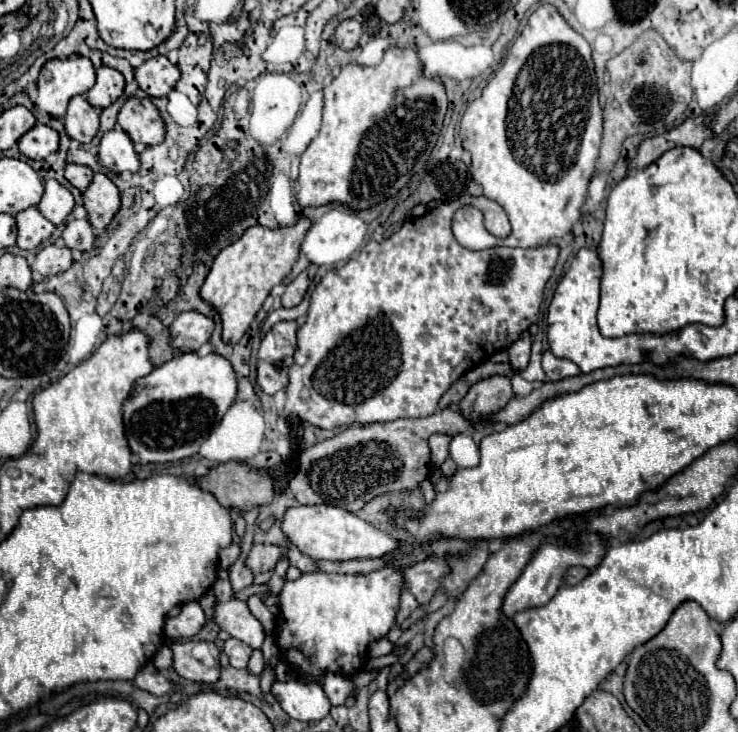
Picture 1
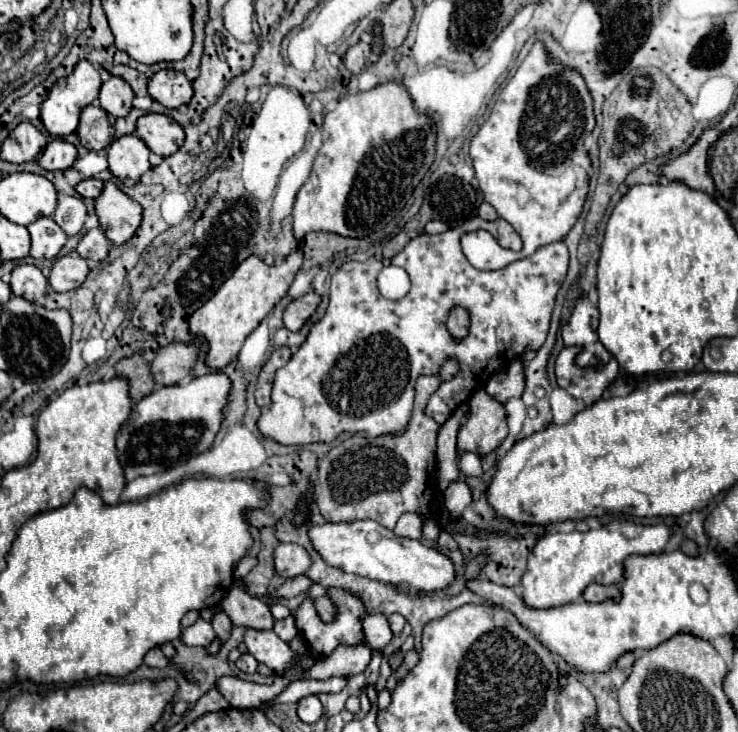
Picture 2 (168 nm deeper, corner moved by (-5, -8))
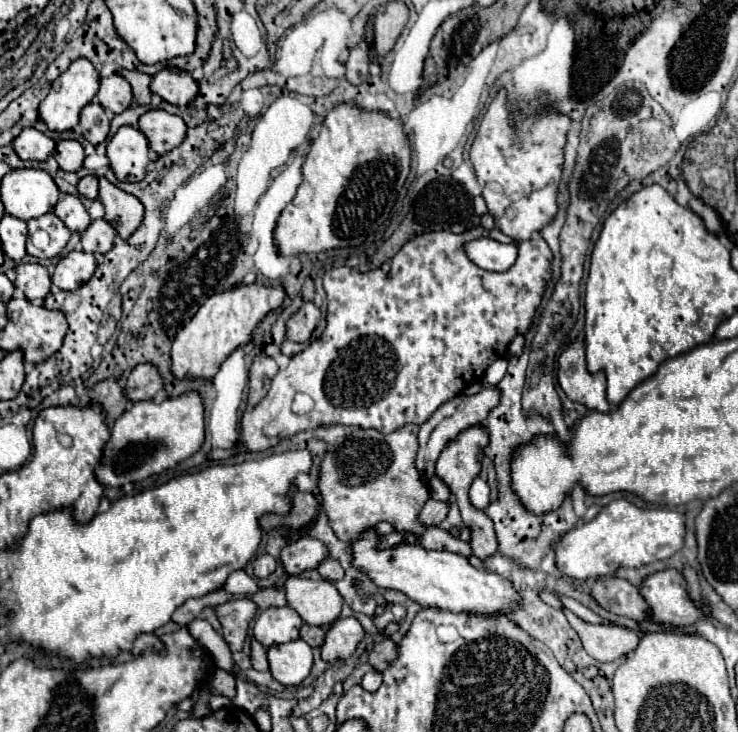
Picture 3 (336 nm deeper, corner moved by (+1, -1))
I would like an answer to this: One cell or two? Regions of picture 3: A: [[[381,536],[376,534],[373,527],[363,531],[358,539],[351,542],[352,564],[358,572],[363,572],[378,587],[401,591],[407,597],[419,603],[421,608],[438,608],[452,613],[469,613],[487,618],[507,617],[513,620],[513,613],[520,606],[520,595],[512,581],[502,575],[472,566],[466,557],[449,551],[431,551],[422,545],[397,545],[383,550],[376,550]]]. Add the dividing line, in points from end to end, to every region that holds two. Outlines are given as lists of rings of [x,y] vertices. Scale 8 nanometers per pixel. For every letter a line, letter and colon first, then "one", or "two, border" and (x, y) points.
A: one

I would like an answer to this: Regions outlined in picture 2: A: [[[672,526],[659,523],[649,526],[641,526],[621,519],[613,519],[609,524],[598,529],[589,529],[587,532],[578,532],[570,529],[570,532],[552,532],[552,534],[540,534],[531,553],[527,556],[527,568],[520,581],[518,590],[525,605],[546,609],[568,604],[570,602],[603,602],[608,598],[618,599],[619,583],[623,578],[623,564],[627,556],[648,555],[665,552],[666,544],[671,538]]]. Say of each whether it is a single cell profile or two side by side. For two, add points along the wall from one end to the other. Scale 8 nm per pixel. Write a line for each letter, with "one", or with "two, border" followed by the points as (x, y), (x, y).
A: two, border (618, 585), (591, 582), (582, 591), (582, 599)

